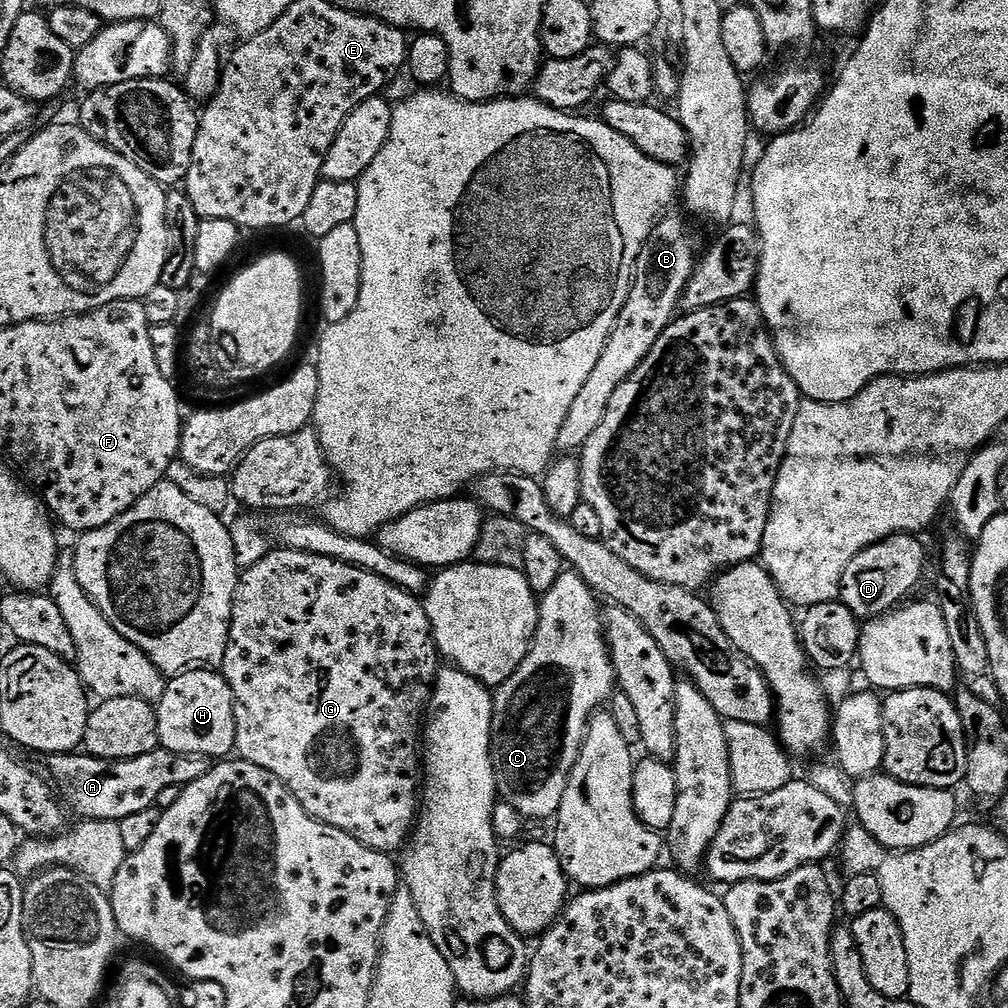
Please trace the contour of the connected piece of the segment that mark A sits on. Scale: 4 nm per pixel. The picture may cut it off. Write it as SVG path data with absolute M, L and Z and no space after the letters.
M162 747L129 760L98 760L87 754L56 754L49 760L51 783L69 809L72 807L84 820L117 822L153 807L158 794L169 786L182 789L190 782L198 782L210 767L209 757L174 754Z

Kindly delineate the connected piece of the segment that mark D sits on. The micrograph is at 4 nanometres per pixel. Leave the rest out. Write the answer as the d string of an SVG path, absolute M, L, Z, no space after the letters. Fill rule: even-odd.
M912 534L891 536L862 550L846 566L840 583L839 599L861 621L867 622L874 616L891 612L916 588L924 572L924 544ZM901 599L901 600L900 600Z

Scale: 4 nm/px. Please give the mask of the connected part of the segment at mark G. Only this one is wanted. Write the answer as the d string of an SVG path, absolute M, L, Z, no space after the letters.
M283 546L277 547L277 549L277 552L276 549L270 550L261 560L254 562L254 566L243 569L236 581L236 597L232 603L232 621L228 627L228 645L226 646L226 654L222 665L222 675L230 686L232 701L236 704L234 706L234 718L236 719L235 755L254 766L262 766L262 770L266 770L279 778L289 792L294 794L294 798L298 798L298 802L306 810L306 814L310 814L314 819L334 826L354 838L358 838L358 842L362 842L367 848L373 848L379 852L389 854L399 853L405 847L406 841L418 819L418 785L422 780L422 721L426 716L428 702L432 698L432 687L436 685L436 673L438 671L438 663L436 664L438 653L436 643L432 637L430 618L426 614L423 603L413 593L402 591L398 586L386 582L386 578L378 578L378 574L370 574L366 570L358 570L354 566L346 566L346 562L338 562L334 558L326 558L318 554L290 550Z

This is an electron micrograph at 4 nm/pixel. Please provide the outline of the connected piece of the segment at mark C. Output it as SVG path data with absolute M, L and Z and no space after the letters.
M565 570L558 582L539 597L540 621L530 650L505 684L495 689L492 702L492 769L496 775L499 799L510 805L521 817L544 820L555 817L566 782L584 741L588 721L596 715L600 704L609 699L616 684L616 672L608 656L604 640L602 608L588 583L576 572Z

